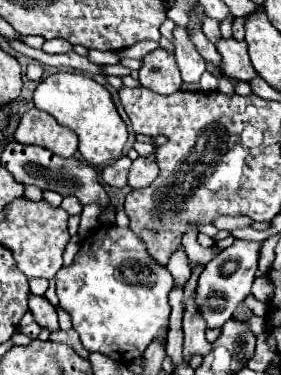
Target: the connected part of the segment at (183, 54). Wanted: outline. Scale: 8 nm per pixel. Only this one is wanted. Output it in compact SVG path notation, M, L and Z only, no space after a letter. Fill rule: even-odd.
M184 27L174 29L174 57L178 63L178 69L182 73L184 83L198 83L200 75L206 71L206 63L196 51L194 43L188 37L188 31Z

